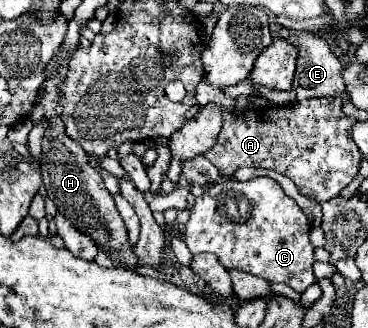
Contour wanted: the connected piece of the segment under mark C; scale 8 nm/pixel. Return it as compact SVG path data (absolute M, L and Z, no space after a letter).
M266 176L248 182L228 180L214 184L196 198L182 238L192 254L212 252L224 268L238 268L268 282L284 282L300 294L316 282L310 220L300 206L284 194L282 186Z

